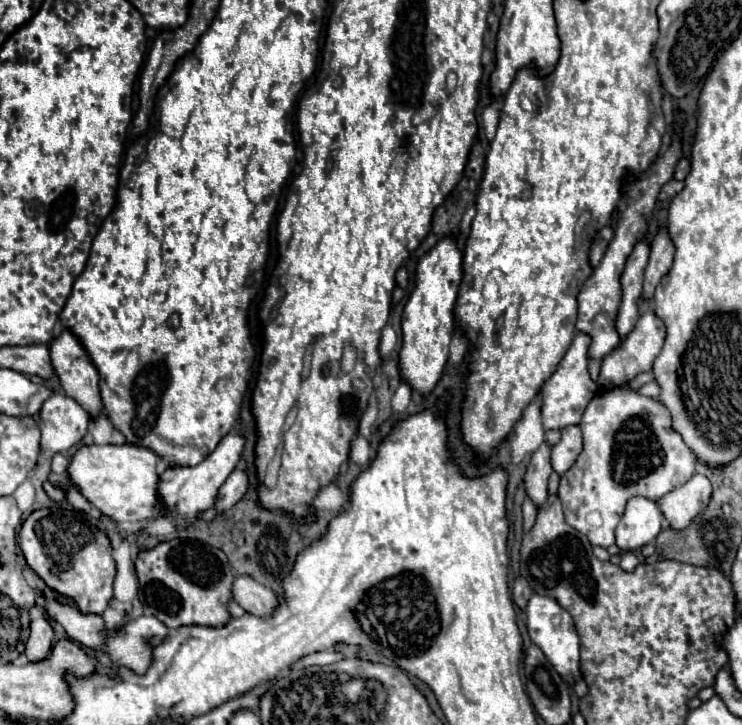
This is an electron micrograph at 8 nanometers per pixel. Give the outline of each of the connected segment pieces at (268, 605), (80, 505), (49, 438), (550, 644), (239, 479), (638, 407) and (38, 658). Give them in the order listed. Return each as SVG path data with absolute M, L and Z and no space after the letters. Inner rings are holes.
M238 576L234 580L234 600L250 614L260 616L260 618L268 618L268 614L272 614L272 610L276 610L276 602L280 602L280 598L266 586L262 586L260 582L252 580L250 576Z
M66 486L66 499L76 510L84 510L84 512L90 512L90 506L88 506L88 501L84 500L76 490L72 490L70 486Z
M52 392L52 396L40 408L42 450L66 452L78 444L88 428L88 412L64 392Z
M532 594L532 598L528 600L526 606L526 616L528 616L528 636L530 640L540 646L540 650L544 650L544 656L548 658L548 662L552 662L554 670L570 684L574 684L576 680L580 680L582 670L580 670L580 642L578 642L578 634L574 628L574 622L570 618L570 614L560 608L556 604L556 600L548 598L548 596L540 596L540 594Z
M234 470L228 480L222 484L218 498L216 498L216 514L224 514L226 510L230 510L246 492L248 488L248 478L242 470Z
M626 386L604 390L602 394L594 396L584 410L582 422L578 426L584 434L584 448L570 470L562 474L558 496L564 508L566 522L580 534L584 534L590 544L608 548L610 544L614 544L614 528L624 514L626 502L634 496L658 500L668 494L668 490L684 486L684 482L688 482L688 478L692 478L694 474L696 458L684 444L682 436L670 428L670 412L658 400L630 392L626 390Z
M38 612L36 616L32 616L32 622L30 622L30 638L26 642L26 658L30 662L42 662L50 648L52 648L52 626L48 624L48 620Z

